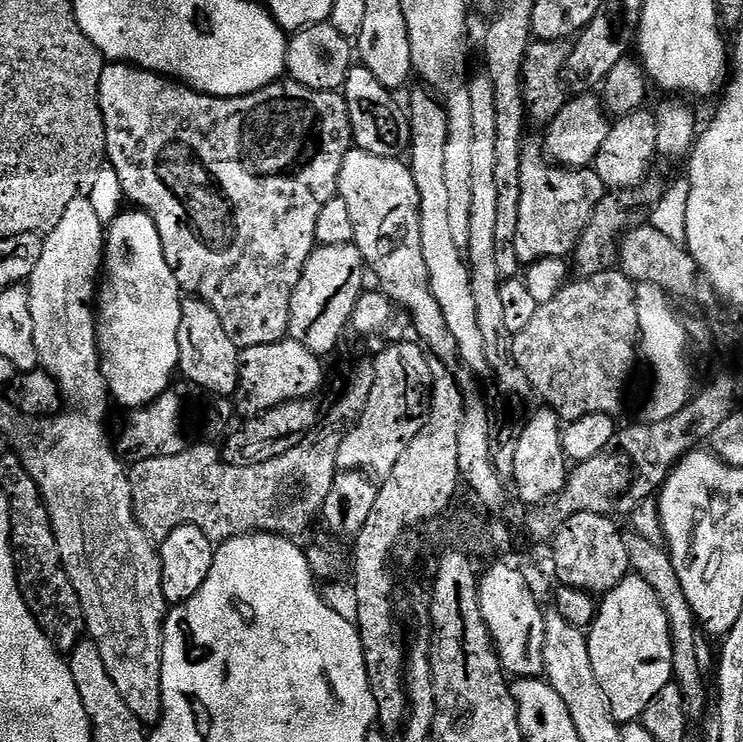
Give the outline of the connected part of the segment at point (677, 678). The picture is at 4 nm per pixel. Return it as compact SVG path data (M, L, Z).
M633 532L625 533L624 541L626 542L627 554L630 556L633 573L650 584L667 612L671 632L673 679L679 689L682 690L683 709L686 710L688 720L696 724L706 714L708 690L700 664L698 652L700 630L696 616L693 614L693 608L687 601L682 582L678 579L677 571L674 570L672 555L664 546L648 542L642 536Z

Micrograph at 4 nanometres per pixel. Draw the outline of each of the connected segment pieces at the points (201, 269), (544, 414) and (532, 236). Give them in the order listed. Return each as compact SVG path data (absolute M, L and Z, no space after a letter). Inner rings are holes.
M108 62L104 65L100 79L100 109L106 130L107 163L118 174L118 182L122 182L125 201L139 211L148 213L154 222L158 238L162 238L166 262L181 289L189 297L204 300L214 309L226 334L230 334L230 342L234 342L241 350L250 346L270 346L285 339L288 336L292 292L298 286L298 278L302 278L302 270L310 254L318 247L318 214L322 214L322 206L326 206L326 202L337 195L343 159L354 147L350 114L343 95L339 91L319 92L302 86L297 80L284 78L248 96L205 96L157 72L145 72L143 68L127 62Z
M540 406L532 417L523 421L518 438L518 450L514 450L514 474L511 483L516 483L525 505L540 505L559 495L566 486L570 461L564 450L562 421L554 409ZM561 427L561 428L560 428Z
M525 143L521 158L521 209L518 210L517 254L524 266L537 264L539 260L571 257L590 218L594 218L598 202L602 202L606 194L602 178L598 178L595 167L557 166L545 155L541 145L536 144Z

